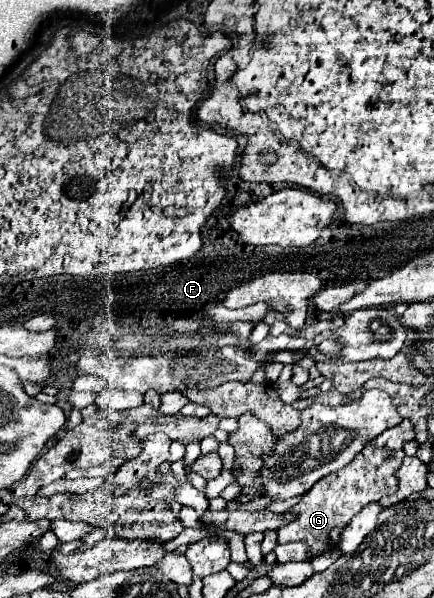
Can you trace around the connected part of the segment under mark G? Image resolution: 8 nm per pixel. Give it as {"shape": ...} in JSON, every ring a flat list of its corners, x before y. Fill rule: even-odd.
{"shape":[[401,421,401,425,385,429,375,439,369,439,365,443,365,447,355,455,355,459,347,467,319,479,303,495,303,499,291,509,291,513,295,513,297,519,281,527,281,529,287,529,287,535,285,535,285,531,279,531,281,543,305,541,307,543,307,559,313,559,313,557,319,557,331,549,337,549,337,545,341,541,341,533,353,515,357,515,365,505,377,503,381,497,393,495,397,491,395,471,399,469,399,465,405,457,403,443,411,441,411,437,415,437,411,423],[389,451,393,451,393,457,387,455]]}

